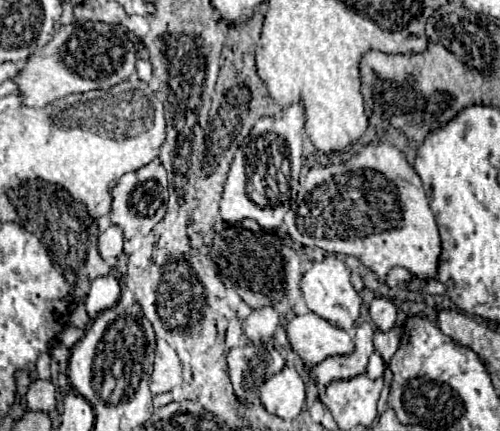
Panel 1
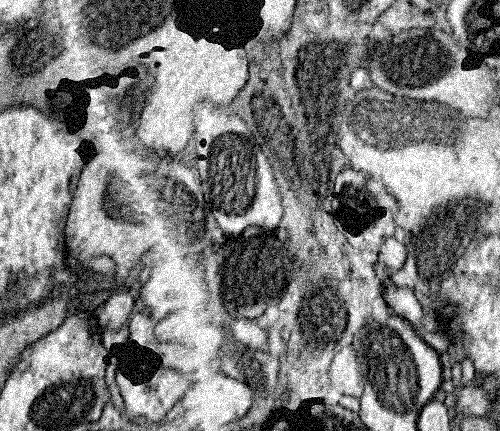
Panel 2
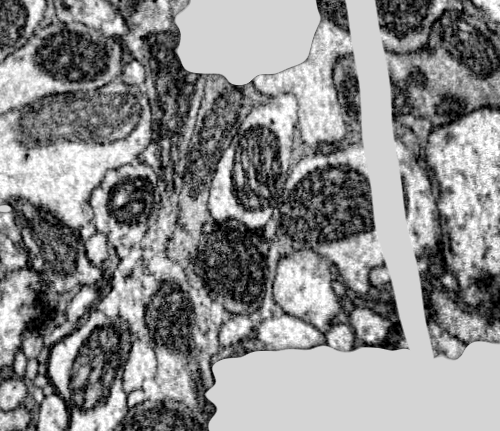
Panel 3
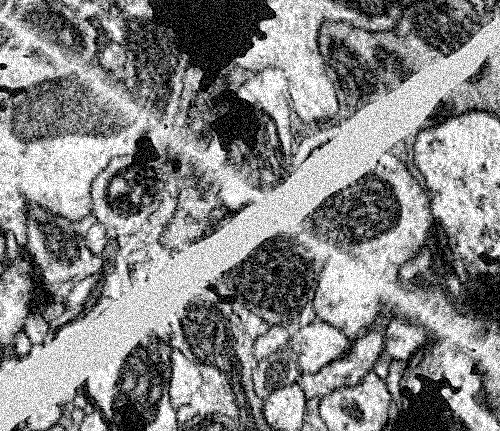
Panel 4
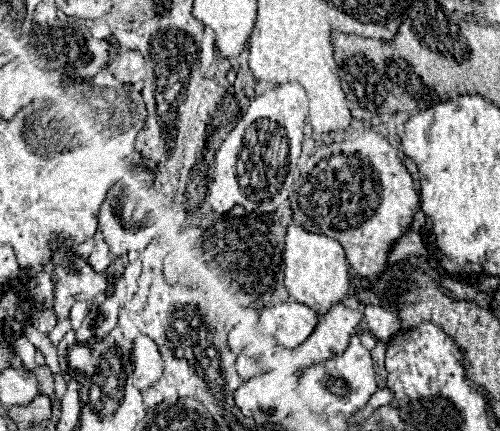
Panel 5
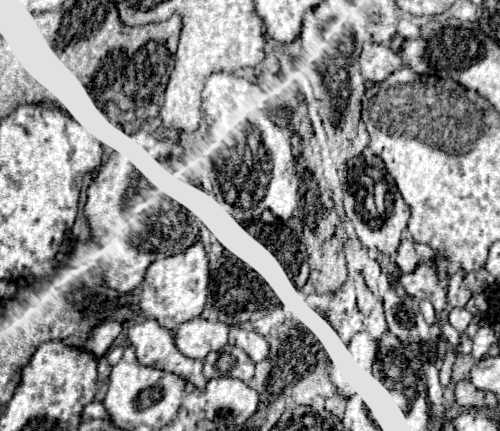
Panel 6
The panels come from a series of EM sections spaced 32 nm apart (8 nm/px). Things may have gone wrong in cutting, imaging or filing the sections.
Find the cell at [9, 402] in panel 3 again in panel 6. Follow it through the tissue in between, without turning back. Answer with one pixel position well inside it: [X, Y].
[497, 374]

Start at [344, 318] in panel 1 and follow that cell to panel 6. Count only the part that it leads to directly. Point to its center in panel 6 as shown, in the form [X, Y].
[173, 289]

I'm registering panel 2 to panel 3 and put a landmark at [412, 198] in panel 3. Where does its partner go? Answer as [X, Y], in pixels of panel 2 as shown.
[98, 192]

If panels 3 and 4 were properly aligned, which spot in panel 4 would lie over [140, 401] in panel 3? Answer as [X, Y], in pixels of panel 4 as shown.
[190, 417]

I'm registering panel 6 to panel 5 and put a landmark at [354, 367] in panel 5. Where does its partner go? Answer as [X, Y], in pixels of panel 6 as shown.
[128, 381]

